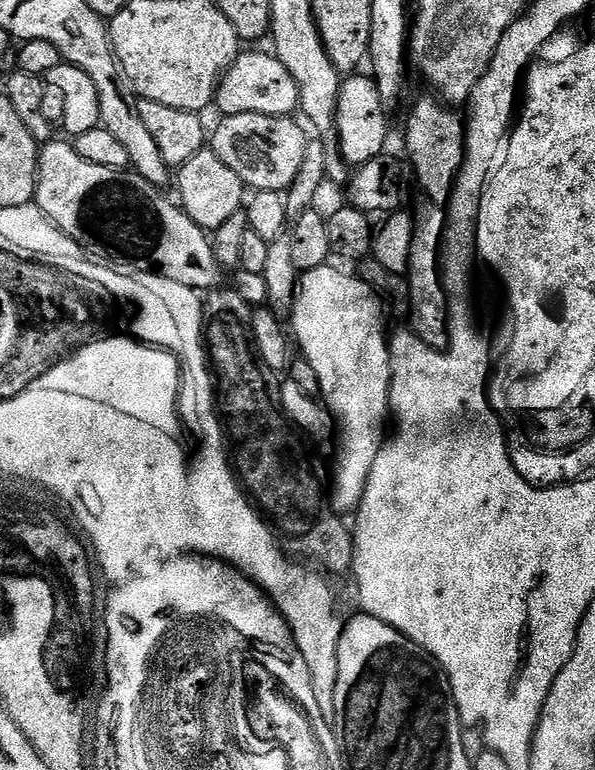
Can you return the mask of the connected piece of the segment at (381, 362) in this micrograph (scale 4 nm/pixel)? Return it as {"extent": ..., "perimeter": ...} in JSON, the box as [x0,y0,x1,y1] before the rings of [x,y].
{"extent":[290,266,392,514],"perimeter":[[[325,266],[322,268],[315,268],[314,270],[310,270],[309,272],[303,273],[299,277],[298,287],[296,289],[295,300],[293,302],[292,314],[290,319],[290,327],[292,326],[292,330],[290,328],[291,335],[296,335],[296,340],[300,343],[300,348],[302,351],[303,359],[306,359],[310,362],[310,366],[314,366],[314,374],[318,374],[318,382],[320,383],[320,396],[322,397],[323,403],[326,405],[329,412],[332,414],[333,420],[336,421],[336,427],[338,429],[338,445],[340,444],[340,453],[336,456],[336,485],[333,488],[330,488],[330,503],[333,508],[336,509],[337,513],[345,514],[344,512],[350,512],[350,514],[355,513],[357,509],[359,509],[360,503],[364,500],[364,491],[366,490],[366,486],[368,485],[368,479],[370,478],[370,472],[374,470],[374,458],[378,458],[378,454],[380,453],[380,448],[384,444],[386,439],[386,431],[384,432],[384,419],[387,421],[390,416],[390,409],[388,407],[388,395],[390,394],[390,386],[392,385],[392,357],[390,355],[390,340],[386,335],[384,337],[384,314],[386,318],[386,312],[383,312],[380,309],[380,303],[382,303],[381,297],[377,295],[375,291],[373,291],[372,287],[368,285],[364,280],[361,279],[359,275],[355,276],[347,276],[344,272],[339,272],[338,269],[332,268],[333,266]]]}

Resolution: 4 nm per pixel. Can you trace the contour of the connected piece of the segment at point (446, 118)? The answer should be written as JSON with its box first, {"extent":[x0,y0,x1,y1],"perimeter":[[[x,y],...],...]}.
{"extent":[404,94,466,206],"perimeter":[[[427,94],[412,108],[408,116],[408,129],[404,132],[404,144],[408,147],[408,160],[412,163],[412,172],[420,183],[420,188],[425,192],[427,199],[437,206],[449,203],[451,190],[460,174],[460,167],[464,164],[464,134],[466,124],[463,119],[455,116],[449,105],[441,102],[435,95]]]}

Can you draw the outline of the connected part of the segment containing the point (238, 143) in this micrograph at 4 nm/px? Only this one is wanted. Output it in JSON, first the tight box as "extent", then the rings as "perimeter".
{"extent":[210,114,306,194],"perimeter":[[[266,114],[225,116],[213,132],[211,129],[210,151],[218,154],[218,158],[222,158],[222,162],[226,162],[249,189],[284,194],[302,166],[306,145],[304,132],[294,121],[287,116]]]}

